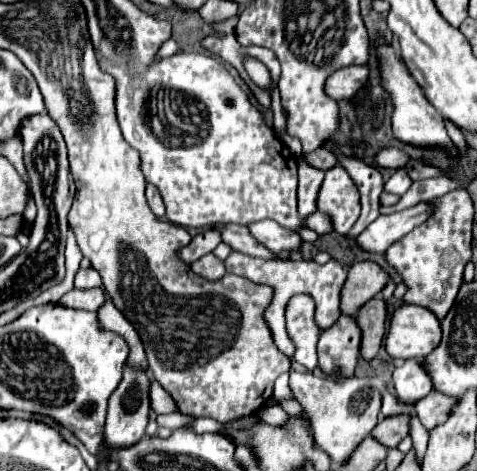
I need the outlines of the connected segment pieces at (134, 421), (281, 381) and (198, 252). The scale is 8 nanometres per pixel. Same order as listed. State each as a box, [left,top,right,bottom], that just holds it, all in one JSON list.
[[102,370,150,450],[274,372,290,402],[180,228,220,262]]

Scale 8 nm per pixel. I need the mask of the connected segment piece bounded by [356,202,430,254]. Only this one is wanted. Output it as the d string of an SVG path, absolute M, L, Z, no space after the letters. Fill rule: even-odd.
M422 202L402 212L394 212L388 216L378 216L358 238L356 244L364 252L386 252L390 244L406 236L414 226L420 226L428 218L430 204Z

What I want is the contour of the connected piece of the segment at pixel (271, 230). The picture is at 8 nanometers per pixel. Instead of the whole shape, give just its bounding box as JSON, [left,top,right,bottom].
[248,220,302,252]

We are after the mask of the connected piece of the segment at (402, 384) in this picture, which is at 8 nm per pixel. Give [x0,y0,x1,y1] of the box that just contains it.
[394,360,434,404]

